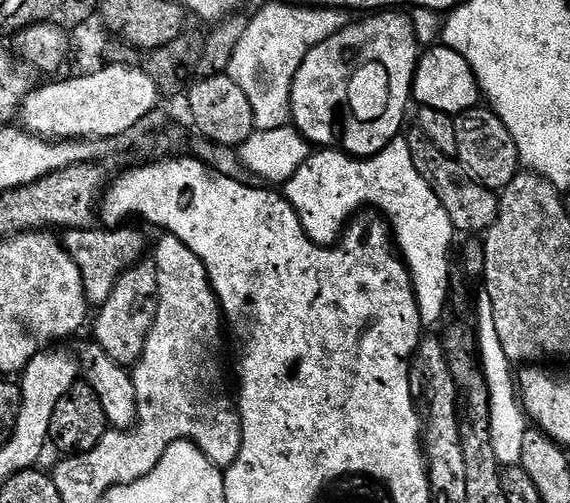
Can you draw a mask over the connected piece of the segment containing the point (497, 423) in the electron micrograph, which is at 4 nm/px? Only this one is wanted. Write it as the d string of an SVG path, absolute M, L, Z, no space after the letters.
M485 297L478 302L475 317L478 328L478 358L484 369L488 385L488 397L491 401L491 445L495 457L503 467L518 466L522 459L523 437L529 430L529 421L521 406L513 364L510 362L503 345L500 344L498 329L495 326L495 313L491 301Z

